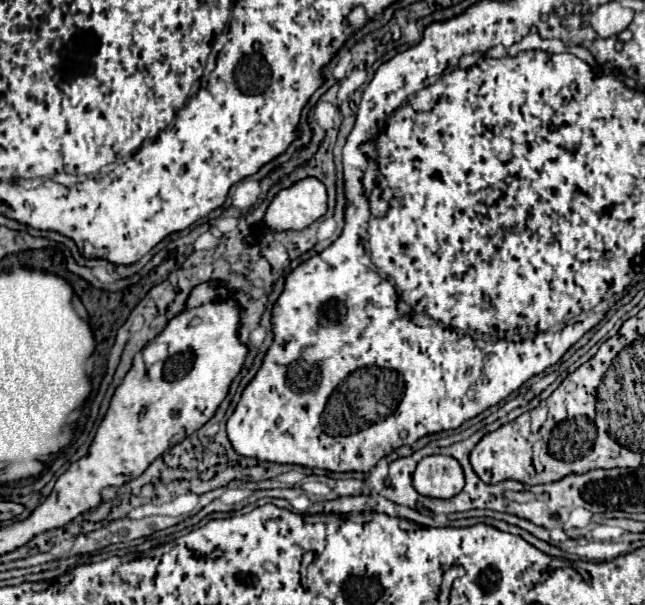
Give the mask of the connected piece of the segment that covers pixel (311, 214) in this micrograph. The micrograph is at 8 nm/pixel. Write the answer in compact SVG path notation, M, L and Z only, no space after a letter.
M308 176L280 190L272 198L264 214L264 220L254 230L256 232L304 230L324 214L326 214L326 188L318 178Z

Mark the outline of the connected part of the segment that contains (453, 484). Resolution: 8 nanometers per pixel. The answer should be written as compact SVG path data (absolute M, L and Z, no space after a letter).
M431 455L418 462L413 473L413 486L426 497L449 499L465 485L462 466L447 455Z

